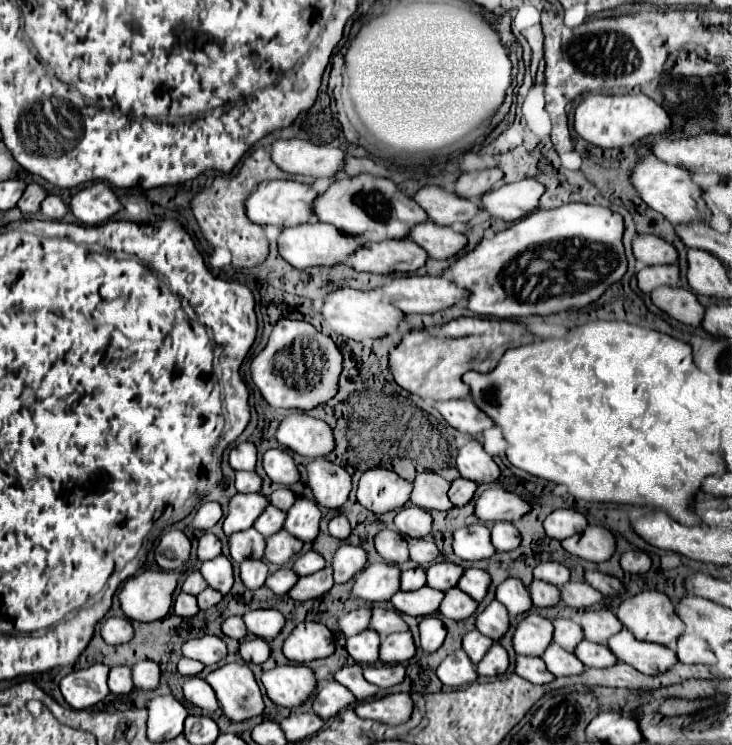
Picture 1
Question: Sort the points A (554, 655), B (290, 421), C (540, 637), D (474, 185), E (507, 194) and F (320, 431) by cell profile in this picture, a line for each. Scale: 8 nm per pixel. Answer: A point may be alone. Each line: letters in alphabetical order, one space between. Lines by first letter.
A
B F
C
D
E

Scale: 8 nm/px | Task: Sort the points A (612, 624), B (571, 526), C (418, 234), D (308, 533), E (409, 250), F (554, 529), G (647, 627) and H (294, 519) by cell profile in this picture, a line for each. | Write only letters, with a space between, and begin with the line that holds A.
A
B F
C
D H
E
G

